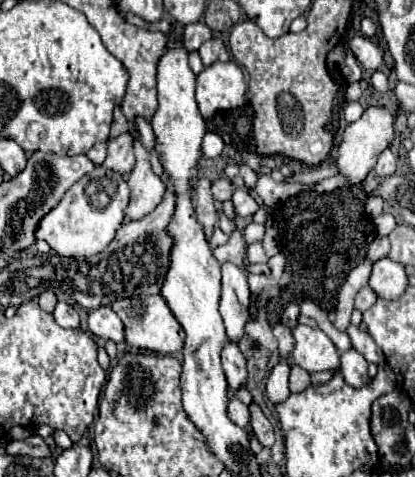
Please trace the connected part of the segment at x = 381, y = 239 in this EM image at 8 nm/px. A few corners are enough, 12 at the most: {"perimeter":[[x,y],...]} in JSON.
{"perimeter":[[377,236],[369,246],[367,260],[375,262],[389,254],[389,240]]}

